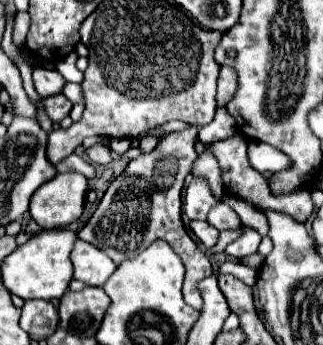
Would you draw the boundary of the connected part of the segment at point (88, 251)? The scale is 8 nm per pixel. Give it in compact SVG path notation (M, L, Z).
M76 239L74 243L72 265L74 265L74 279L80 279L86 285L94 287L102 287L116 269L116 263L108 259L104 251L82 239Z

